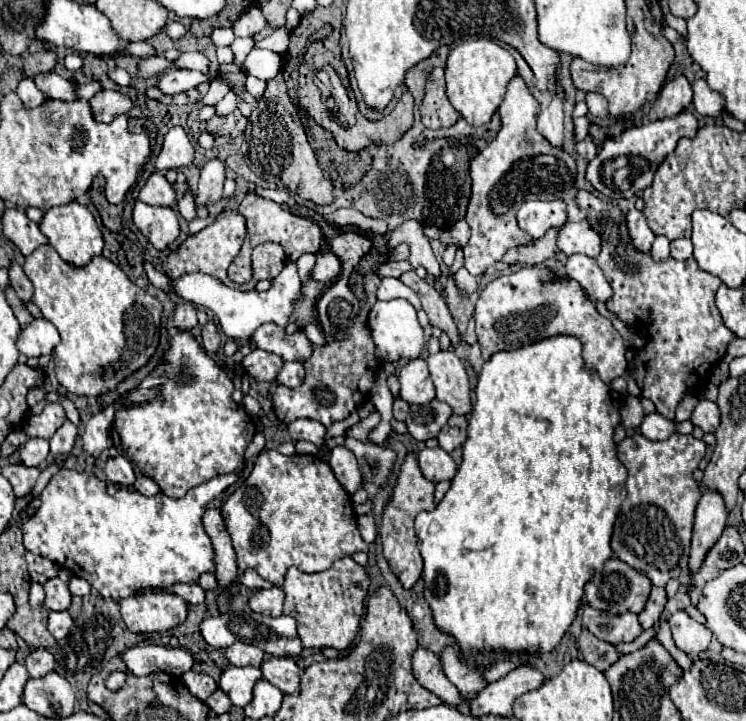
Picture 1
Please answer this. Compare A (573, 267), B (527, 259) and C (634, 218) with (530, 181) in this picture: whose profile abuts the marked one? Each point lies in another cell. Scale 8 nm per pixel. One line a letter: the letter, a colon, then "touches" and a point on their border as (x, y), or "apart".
A: apart
B: touches (514, 246)
C: apart

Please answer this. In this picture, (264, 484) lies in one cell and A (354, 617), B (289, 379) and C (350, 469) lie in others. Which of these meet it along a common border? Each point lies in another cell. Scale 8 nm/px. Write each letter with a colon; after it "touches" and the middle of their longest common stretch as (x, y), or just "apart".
A: touches (311, 572)
B: apart
C: touches (338, 480)

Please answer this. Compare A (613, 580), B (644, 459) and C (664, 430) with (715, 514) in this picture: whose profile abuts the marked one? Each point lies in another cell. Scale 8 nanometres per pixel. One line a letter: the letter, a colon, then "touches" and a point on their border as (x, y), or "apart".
A: apart
B: touches (691, 530)
C: apart

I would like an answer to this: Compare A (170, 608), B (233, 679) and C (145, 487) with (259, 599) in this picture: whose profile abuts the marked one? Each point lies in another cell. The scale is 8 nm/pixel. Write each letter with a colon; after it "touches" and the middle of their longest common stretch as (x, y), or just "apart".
A: apart
B: apart
C: apart

